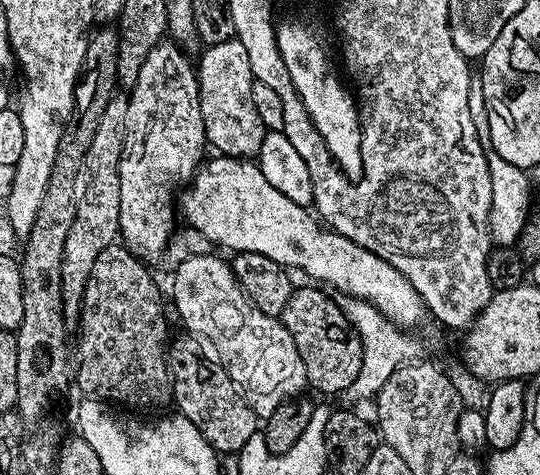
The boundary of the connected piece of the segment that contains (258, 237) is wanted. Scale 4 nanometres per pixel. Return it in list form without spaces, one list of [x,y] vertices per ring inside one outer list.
[[[222,155],[215,159],[197,171],[190,186],[183,189],[184,197],[181,200],[179,197],[178,208],[188,219],[185,220],[187,227],[202,231],[215,246],[229,248],[229,253],[266,254],[266,258],[286,269],[301,268],[316,279],[313,281],[329,289],[337,288],[345,297],[367,300],[401,329],[412,330],[415,324],[423,322],[424,300],[390,262],[322,226],[307,207],[290,201],[270,186],[258,164],[251,159]]]

